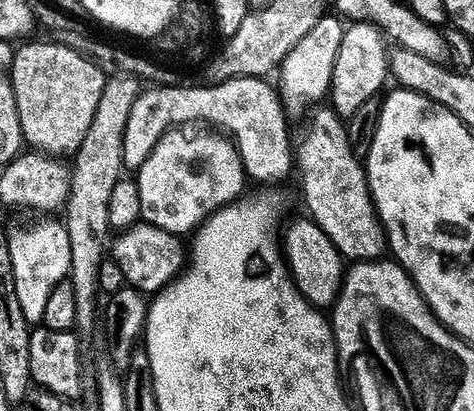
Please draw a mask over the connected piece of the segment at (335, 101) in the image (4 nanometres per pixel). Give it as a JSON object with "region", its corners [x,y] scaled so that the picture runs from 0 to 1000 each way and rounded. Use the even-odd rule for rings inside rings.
{"region":[[[741,56],[730,63],[719,124],[707,146],[707,180],[698,195],[696,253],[726,290],[745,287],[774,251],[810,224],[808,204],[827,185],[829,139],[816,131],[819,92],[793,61]]]}

